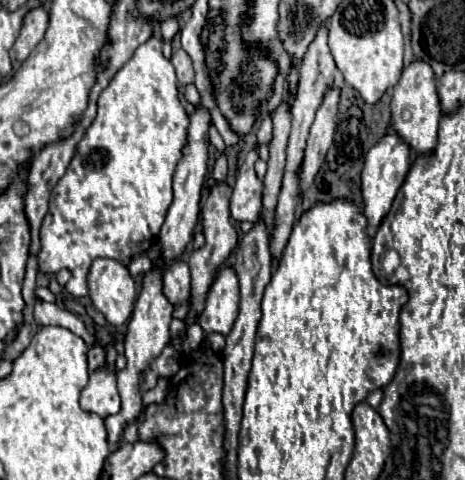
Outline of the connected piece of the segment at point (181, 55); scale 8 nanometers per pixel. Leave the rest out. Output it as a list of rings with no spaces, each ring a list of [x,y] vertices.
[[[183,48],[177,50],[177,52],[171,56],[171,62],[173,62],[173,66],[175,66],[179,84],[187,86],[187,84],[193,84],[193,82],[195,82],[195,70],[193,70],[191,58],[189,58],[189,54],[187,54]]]

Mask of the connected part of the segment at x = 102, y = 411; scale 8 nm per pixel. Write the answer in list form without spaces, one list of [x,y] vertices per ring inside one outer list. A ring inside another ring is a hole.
[[[101,368],[89,376],[89,384],[81,392],[81,408],[99,414],[101,418],[115,416],[121,410],[117,378],[113,372]]]

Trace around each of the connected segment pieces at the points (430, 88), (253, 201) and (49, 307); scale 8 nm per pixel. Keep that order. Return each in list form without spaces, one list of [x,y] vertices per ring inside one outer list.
[[[411,62],[405,70],[401,80],[393,88],[393,98],[391,98],[391,124],[405,136],[405,144],[413,148],[413,160],[417,156],[429,156],[433,148],[437,146],[437,126],[441,120],[441,106],[439,106],[439,96],[435,88],[435,76],[429,64],[425,62]]]
[[[257,146],[243,158],[237,184],[231,194],[231,216],[237,222],[243,220],[257,220],[261,214],[261,196],[263,196],[263,182],[257,178],[253,164],[257,160]]]
[[[37,300],[33,316],[35,316],[37,326],[63,326],[63,328],[71,330],[73,334],[81,336],[85,342],[95,342],[95,338],[87,332],[85,324],[75,314],[71,314],[67,310],[61,310],[57,304]]]

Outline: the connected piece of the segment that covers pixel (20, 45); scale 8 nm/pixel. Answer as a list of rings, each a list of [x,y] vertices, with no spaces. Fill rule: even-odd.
[[[41,6],[31,8],[23,18],[23,28],[19,38],[13,44],[13,58],[23,62],[31,54],[31,50],[43,40],[47,26],[49,26],[47,12]]]

